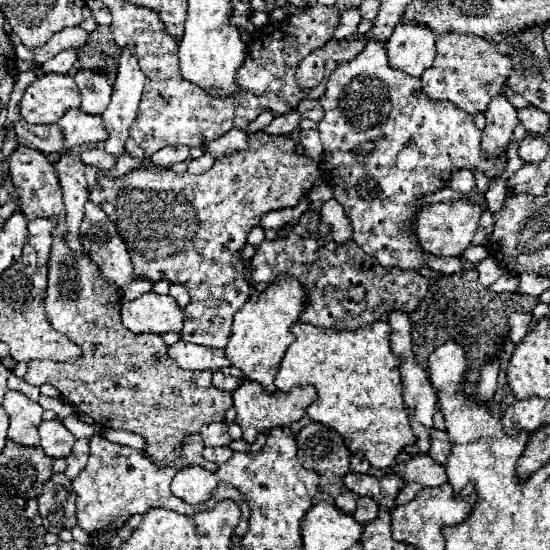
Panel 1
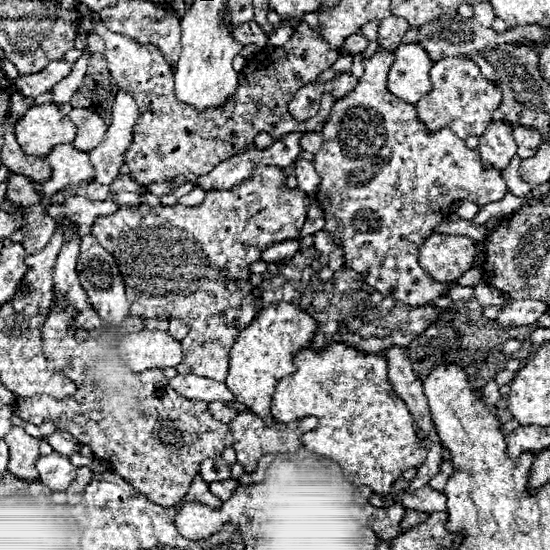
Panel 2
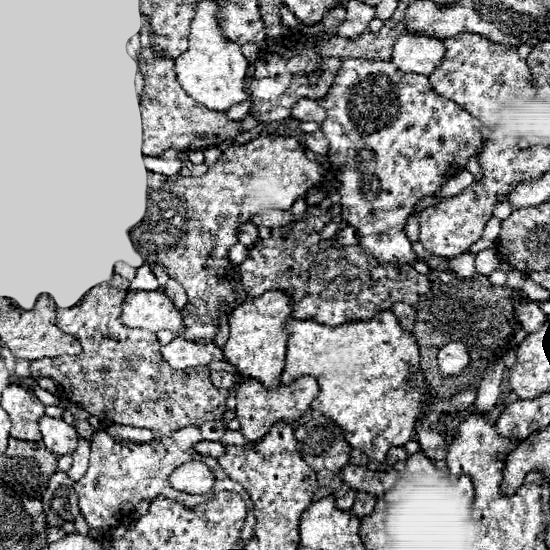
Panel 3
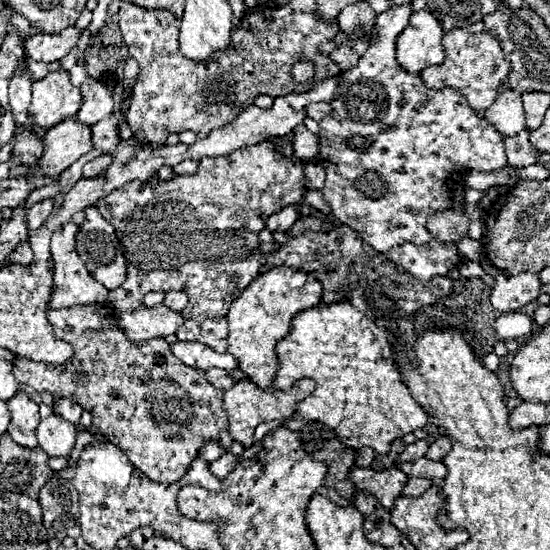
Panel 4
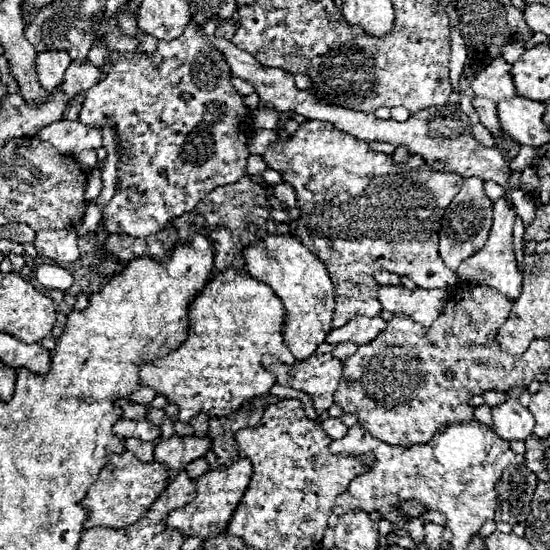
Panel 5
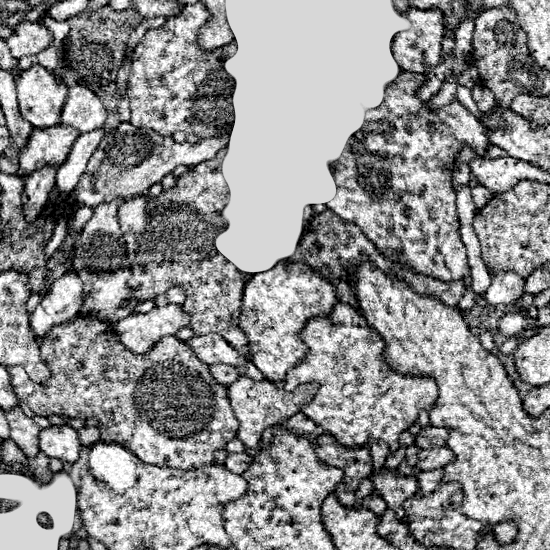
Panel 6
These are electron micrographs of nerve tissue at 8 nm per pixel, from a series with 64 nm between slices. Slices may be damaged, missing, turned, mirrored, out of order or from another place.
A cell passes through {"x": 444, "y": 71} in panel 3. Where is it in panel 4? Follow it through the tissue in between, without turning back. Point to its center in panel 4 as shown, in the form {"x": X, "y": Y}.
{"x": 475, "y": 65}

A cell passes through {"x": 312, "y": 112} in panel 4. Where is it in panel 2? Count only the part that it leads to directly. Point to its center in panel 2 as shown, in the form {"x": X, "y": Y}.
{"x": 312, "y": 141}

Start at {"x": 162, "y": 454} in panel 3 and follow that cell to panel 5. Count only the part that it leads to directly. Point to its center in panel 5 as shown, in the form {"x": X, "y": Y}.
{"x": 454, "y": 478}

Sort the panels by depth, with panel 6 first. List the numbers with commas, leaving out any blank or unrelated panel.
6, 5, 4, 2, 1, 3

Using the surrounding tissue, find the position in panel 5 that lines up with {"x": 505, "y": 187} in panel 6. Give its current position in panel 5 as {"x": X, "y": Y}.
{"x": 64, "y": 146}

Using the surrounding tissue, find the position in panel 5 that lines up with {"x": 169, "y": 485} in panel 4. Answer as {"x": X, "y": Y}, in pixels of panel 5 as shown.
{"x": 392, "y": 448}

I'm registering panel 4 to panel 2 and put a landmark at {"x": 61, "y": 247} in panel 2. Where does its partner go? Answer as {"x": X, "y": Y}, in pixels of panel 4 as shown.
{"x": 61, "y": 220}

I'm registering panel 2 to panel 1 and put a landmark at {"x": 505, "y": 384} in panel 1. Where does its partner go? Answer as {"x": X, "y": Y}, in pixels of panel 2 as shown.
{"x": 504, "y": 413}

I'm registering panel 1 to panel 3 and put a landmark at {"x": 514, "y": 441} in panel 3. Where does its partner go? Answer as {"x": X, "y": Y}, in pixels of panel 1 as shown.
{"x": 518, "y": 443}

